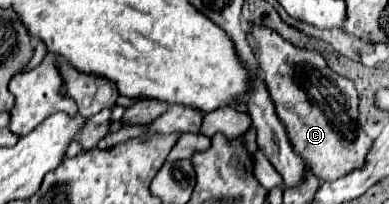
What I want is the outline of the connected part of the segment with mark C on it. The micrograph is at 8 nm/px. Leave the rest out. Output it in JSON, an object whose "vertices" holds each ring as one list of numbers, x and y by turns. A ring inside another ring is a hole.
{"vertices":[[253,26,251,36,259,42,261,78,275,104,275,112,285,126,291,146,307,168,319,180,337,180,339,176,361,168,373,140,357,126,359,96,355,84,349,78,335,74,319,52,297,48,271,28]]}

